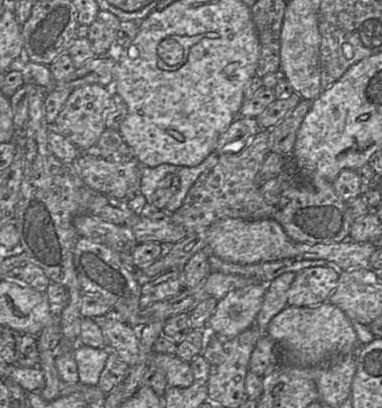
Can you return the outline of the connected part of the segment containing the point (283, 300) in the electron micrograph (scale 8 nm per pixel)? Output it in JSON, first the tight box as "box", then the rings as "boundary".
{"box":[255,272,296,334],"boundary":[[[287,272],[266,285],[266,293],[255,321],[263,334],[269,322],[288,305],[288,290],[295,276],[296,273]]]}

